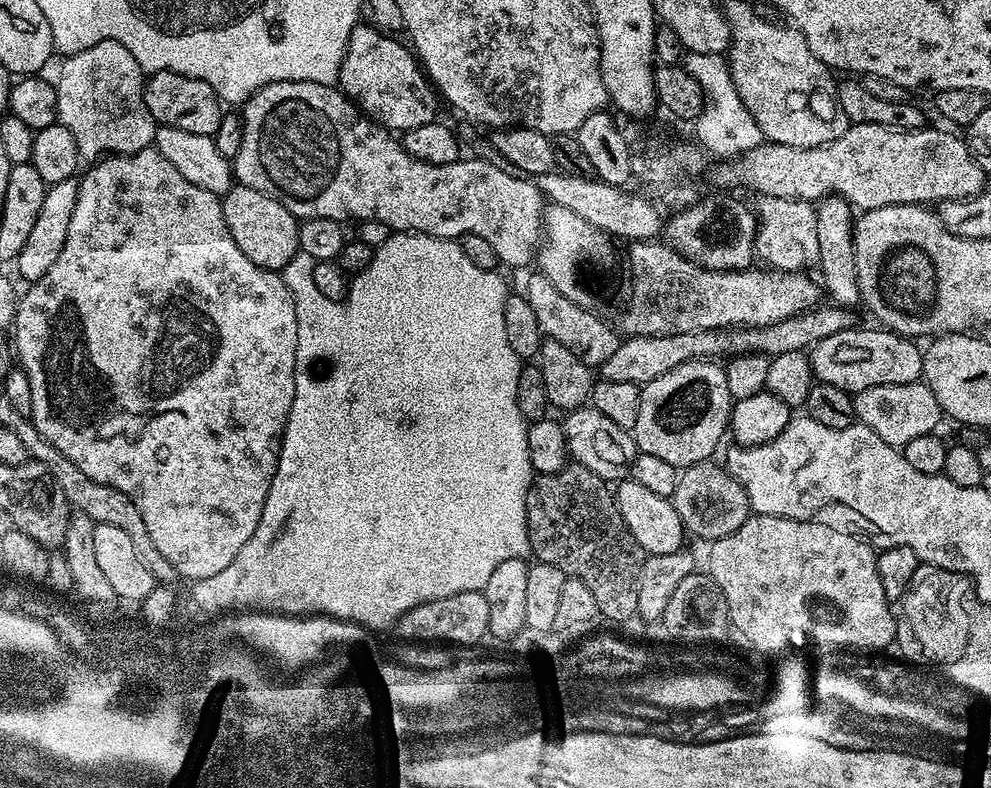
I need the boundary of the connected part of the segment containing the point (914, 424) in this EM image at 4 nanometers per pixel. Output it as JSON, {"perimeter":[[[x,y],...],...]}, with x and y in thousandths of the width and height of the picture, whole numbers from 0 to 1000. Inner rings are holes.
{"perimeter":[[[931,485],[878,490],[860,503],[860,514],[867,537],[878,541],[878,546],[882,546],[890,561],[909,571],[914,561],[922,556],[941,552],[951,534],[947,505],[942,505],[936,489]]]}

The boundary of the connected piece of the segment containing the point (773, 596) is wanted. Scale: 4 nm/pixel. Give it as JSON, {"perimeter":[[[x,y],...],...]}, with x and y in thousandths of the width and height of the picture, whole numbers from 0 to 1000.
{"perimeter":[[[766,652],[756,654],[753,662],[749,662],[749,668],[745,668],[745,673],[741,673],[741,678],[731,680],[727,685],[717,687],[716,694],[718,695],[714,701],[714,721],[713,725],[716,727],[718,737],[727,745],[729,754],[733,759],[733,766],[739,770],[739,783],[743,787],[744,796],[747,797],[751,806],[755,807],[759,812],[759,817],[763,817],[764,822],[790,822],[791,819],[796,817],[809,817],[813,812],[835,812],[841,816],[847,817],[851,824],[856,822],[900,822],[904,805],[900,801],[900,787],[897,783],[902,778],[901,768],[894,759],[894,749],[890,746],[890,734],[886,731],[886,718],[884,717],[884,707],[886,704],[885,697],[881,695],[880,692],[874,689],[873,685],[869,685],[867,680],[859,680],[858,678],[850,678],[846,673],[838,673],[838,668],[829,668],[828,665],[818,665],[816,660],[798,660],[797,657],[789,657],[788,655],[769,655]]]}

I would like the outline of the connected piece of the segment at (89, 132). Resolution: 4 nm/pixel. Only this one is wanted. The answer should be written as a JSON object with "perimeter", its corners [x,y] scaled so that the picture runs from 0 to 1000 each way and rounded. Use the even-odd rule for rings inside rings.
{"perimeter":[[[100,51],[87,63],[79,63],[73,71],[62,75],[61,93],[54,96],[57,118],[59,119],[60,156],[67,160],[75,170],[75,180],[79,180],[79,190],[86,204],[96,206],[110,195],[130,198],[142,193],[144,188],[154,187],[159,161],[157,151],[147,140],[145,128],[145,103],[147,93],[139,84],[135,69],[123,58],[118,51]]]}

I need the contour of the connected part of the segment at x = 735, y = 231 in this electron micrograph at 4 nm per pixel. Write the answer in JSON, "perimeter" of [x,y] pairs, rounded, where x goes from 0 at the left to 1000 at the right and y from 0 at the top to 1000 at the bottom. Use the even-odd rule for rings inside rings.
{"perimeter":[[[710,254],[687,264],[682,274],[673,275],[669,303],[686,325],[714,340],[717,345],[741,345],[760,334],[763,313],[763,272],[758,263],[741,254]],[[739,289],[739,299],[735,293]]]}

